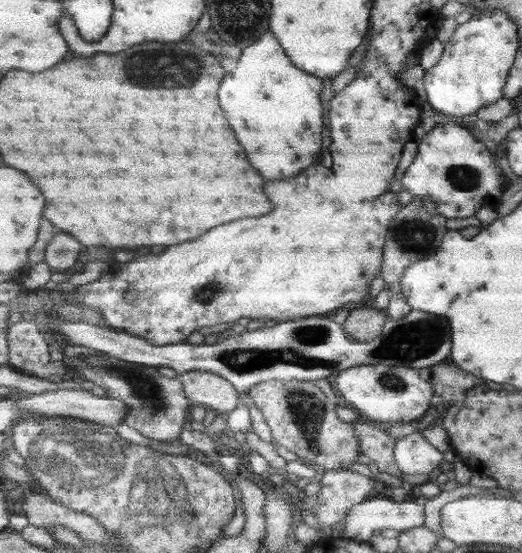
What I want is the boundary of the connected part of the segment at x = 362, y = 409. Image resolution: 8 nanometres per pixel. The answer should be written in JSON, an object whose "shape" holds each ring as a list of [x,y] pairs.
{"shape":[[[358,365],[341,371],[331,382],[337,395],[344,397],[361,419],[372,422],[413,423],[424,415],[434,397],[430,383],[422,379],[417,370],[404,366]]]}

